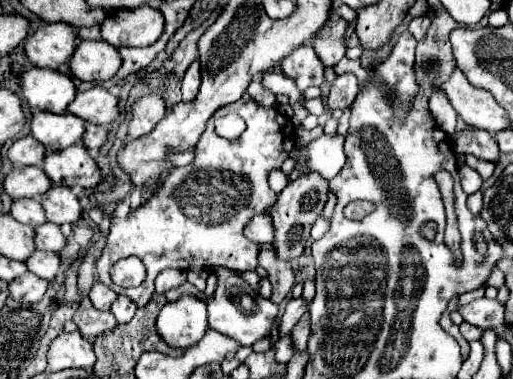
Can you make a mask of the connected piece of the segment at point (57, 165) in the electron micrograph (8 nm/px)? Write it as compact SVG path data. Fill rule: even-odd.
M83 143L71 145L61 153L47 155L43 161L43 169L53 183L67 185L77 193L81 189L93 189L103 181L97 161L89 155Z

